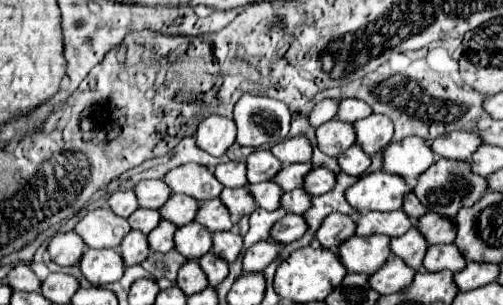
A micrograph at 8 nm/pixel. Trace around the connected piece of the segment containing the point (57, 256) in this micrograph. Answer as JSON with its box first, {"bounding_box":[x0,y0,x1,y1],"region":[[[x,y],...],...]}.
{"bounding_box":[47,231,85,267],"region":[[[73,231],[55,235],[47,247],[51,261],[61,267],[75,265],[79,261],[79,257],[83,255],[83,249],[85,249],[85,243],[81,243],[81,237],[77,237],[77,233],[73,233]]]}

